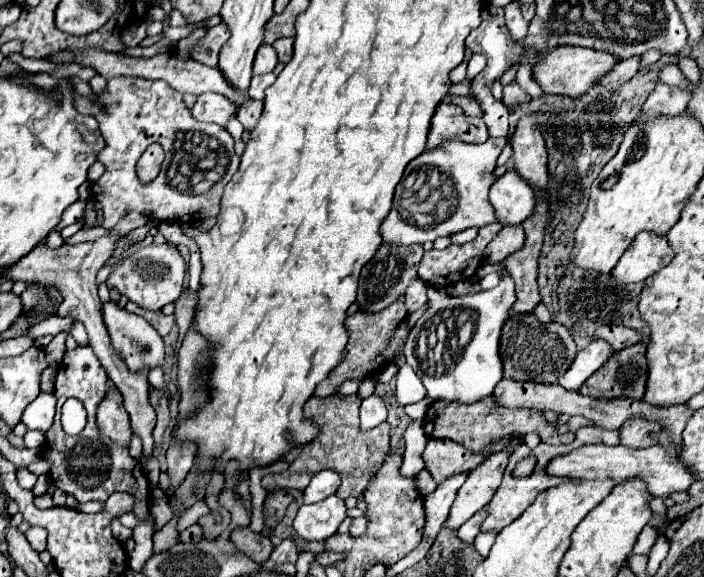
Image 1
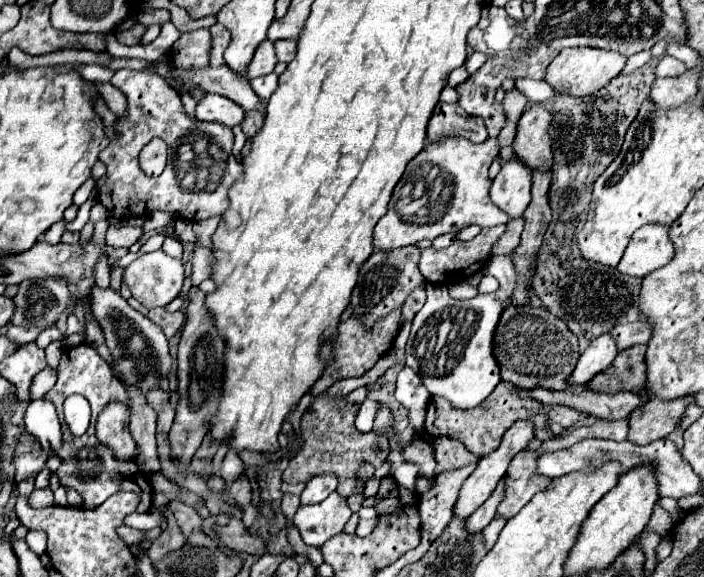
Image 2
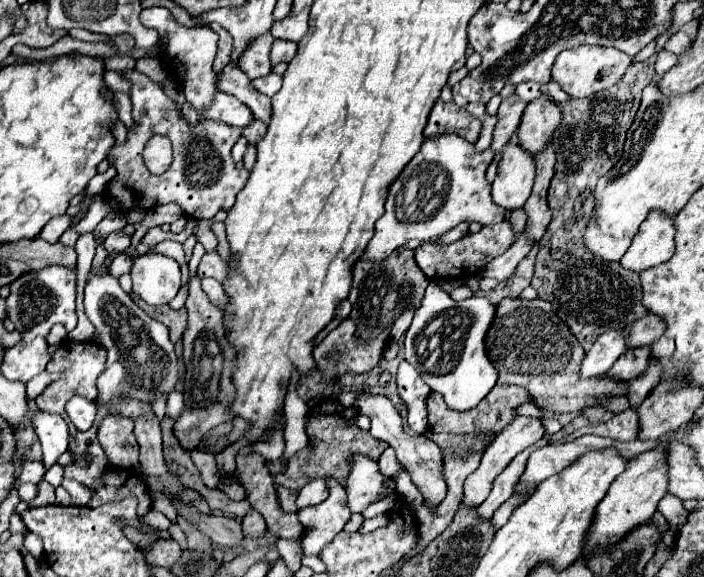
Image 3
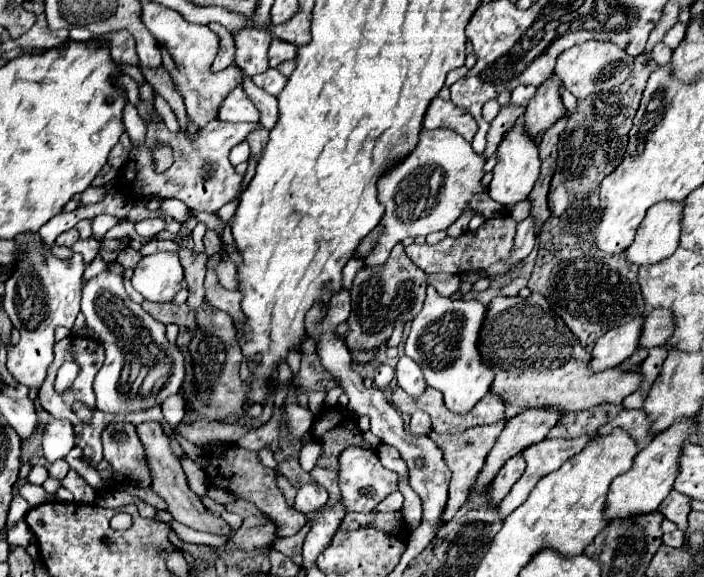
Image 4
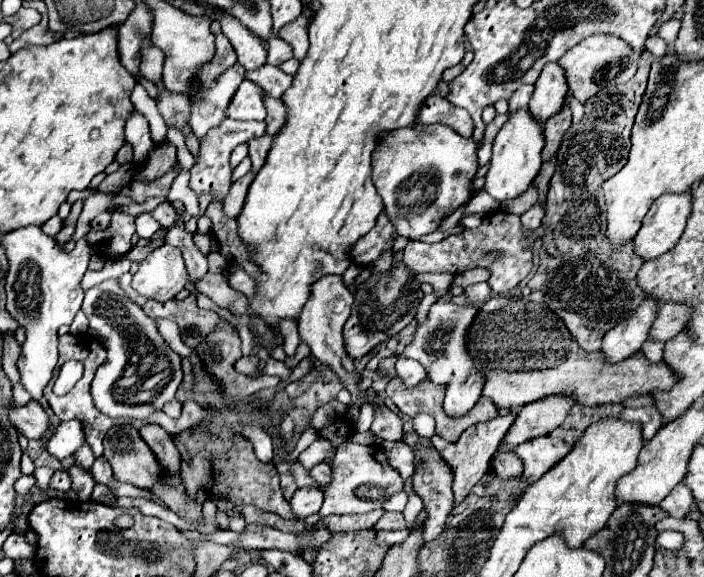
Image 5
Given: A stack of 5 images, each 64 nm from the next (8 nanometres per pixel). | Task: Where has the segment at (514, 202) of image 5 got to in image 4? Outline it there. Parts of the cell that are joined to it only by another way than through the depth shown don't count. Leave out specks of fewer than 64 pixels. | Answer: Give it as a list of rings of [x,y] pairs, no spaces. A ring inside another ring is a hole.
[[[526,198],[526,200],[520,200],[520,202],[516,202],[512,208],[510,208],[510,214],[512,214],[512,218],[514,220],[524,220],[526,216],[528,216],[528,212],[530,212],[530,198]]]

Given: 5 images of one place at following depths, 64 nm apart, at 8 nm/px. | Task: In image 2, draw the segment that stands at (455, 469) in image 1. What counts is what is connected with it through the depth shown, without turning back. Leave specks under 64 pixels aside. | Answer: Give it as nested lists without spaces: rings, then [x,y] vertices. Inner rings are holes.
[[[436,438],[432,444],[434,444],[434,450],[436,450],[436,460],[438,460],[436,474],[440,474],[444,470],[450,470],[450,468],[462,468],[466,464],[478,462],[478,456],[468,452],[464,448],[464,444],[460,444],[458,440]]]

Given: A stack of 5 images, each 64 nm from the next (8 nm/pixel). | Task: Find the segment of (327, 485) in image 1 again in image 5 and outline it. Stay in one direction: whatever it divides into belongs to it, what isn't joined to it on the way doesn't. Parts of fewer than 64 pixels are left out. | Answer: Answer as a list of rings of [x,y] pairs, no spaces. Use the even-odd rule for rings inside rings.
[[[298,488],[290,500],[292,512],[296,518],[308,518],[312,514],[320,512],[320,504],[322,504],[322,490],[320,488]]]

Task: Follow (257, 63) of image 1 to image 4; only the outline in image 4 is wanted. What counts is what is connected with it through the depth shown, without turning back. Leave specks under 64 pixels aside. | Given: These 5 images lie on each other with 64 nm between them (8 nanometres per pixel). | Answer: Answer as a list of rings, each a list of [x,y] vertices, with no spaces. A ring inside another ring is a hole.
[[[242,28],[240,32],[232,32],[232,36],[234,36],[234,44],[236,44],[236,66],[240,66],[246,76],[264,72],[268,68],[268,44],[272,40],[270,32],[256,30],[256,28]]]

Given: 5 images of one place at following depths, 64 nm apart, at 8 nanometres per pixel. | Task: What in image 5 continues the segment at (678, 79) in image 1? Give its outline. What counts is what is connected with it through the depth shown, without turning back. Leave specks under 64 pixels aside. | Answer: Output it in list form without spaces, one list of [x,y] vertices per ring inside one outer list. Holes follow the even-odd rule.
[[[648,36],[644,46],[646,46],[646,50],[648,50],[650,54],[654,54],[656,58],[660,58],[660,56],[664,56],[664,54],[668,52],[668,44],[664,44],[664,40],[658,38],[658,36]]]

